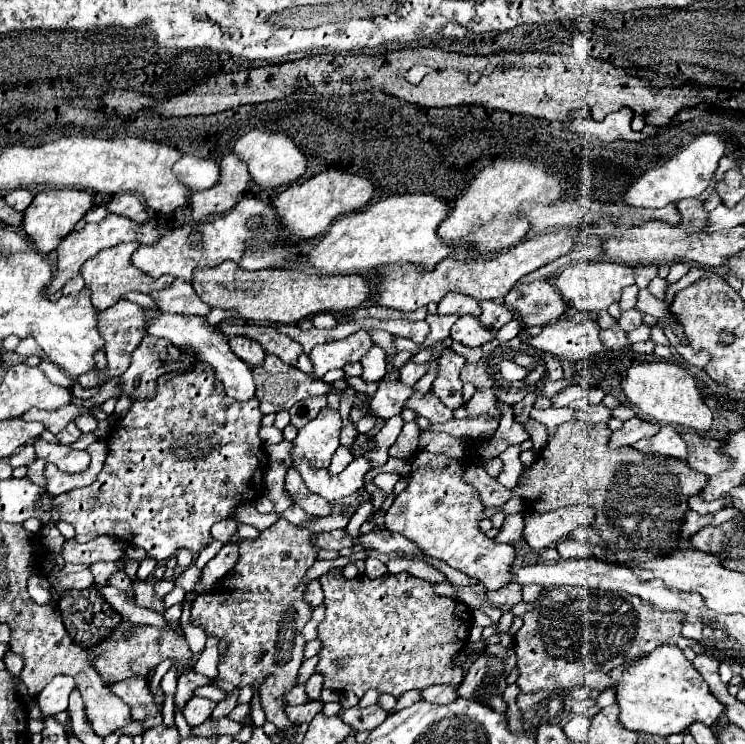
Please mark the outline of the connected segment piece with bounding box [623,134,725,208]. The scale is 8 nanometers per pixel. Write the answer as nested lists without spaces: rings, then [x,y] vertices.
[[[701,134],[695,138],[683,152],[667,160],[665,164],[647,170],[637,182],[631,184],[631,188],[623,196],[623,204],[635,206],[635,208],[663,208],[671,202],[679,202],[683,198],[697,198],[701,196],[717,170],[717,164],[725,152],[725,142],[717,134]]]

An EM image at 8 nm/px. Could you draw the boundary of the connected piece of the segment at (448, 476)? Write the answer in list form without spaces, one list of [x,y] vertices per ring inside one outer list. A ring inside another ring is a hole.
[[[425,450],[419,452],[413,460],[409,486],[393,500],[385,514],[385,526],[387,530],[399,532],[411,542],[417,542],[417,546],[421,546],[431,558],[445,560],[449,566],[479,580],[485,590],[493,592],[513,580],[511,564],[515,560],[515,550],[511,544],[495,544],[479,530],[485,506],[479,502],[475,488],[461,480],[465,464],[467,460],[429,454]]]

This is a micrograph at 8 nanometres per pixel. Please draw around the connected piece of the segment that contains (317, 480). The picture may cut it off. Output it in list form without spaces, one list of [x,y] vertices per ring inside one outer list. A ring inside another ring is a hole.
[[[365,456],[355,458],[339,476],[329,476],[327,470],[313,470],[307,462],[297,462],[293,468],[299,470],[307,488],[325,500],[337,500],[349,496],[365,486],[365,476],[371,472],[371,462]]]

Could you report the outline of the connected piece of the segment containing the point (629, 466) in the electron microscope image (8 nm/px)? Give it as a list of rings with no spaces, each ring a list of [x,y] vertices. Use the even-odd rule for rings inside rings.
[[[571,420],[565,424],[561,424],[557,428],[555,436],[539,452],[537,462],[523,470],[521,480],[525,480],[525,484],[513,488],[513,490],[517,490],[517,496],[521,496],[525,500],[527,508],[537,510],[537,512],[551,512],[551,510],[557,510],[563,506],[587,504],[587,506],[595,508],[597,520],[591,528],[575,530],[573,540],[589,542],[593,546],[603,546],[603,548],[617,546],[617,550],[625,550],[639,560],[651,560],[655,556],[659,558],[659,556],[667,556],[669,552],[673,552],[681,542],[679,528],[681,528],[685,512],[689,510],[687,500],[705,486],[707,476],[691,470],[683,460],[669,462],[669,458],[651,456],[651,454],[647,456],[633,448],[609,450],[607,440],[609,440],[611,430],[607,428],[607,424],[591,424],[591,422],[579,422],[579,420]],[[631,478],[641,482],[641,500],[631,500]],[[655,500],[679,500],[679,502],[657,504]]]

